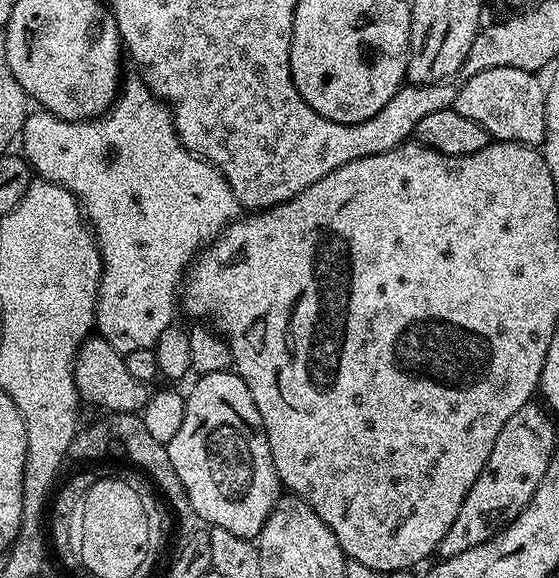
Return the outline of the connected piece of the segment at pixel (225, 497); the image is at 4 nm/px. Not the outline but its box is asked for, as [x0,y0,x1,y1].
[166,370,280,540]

